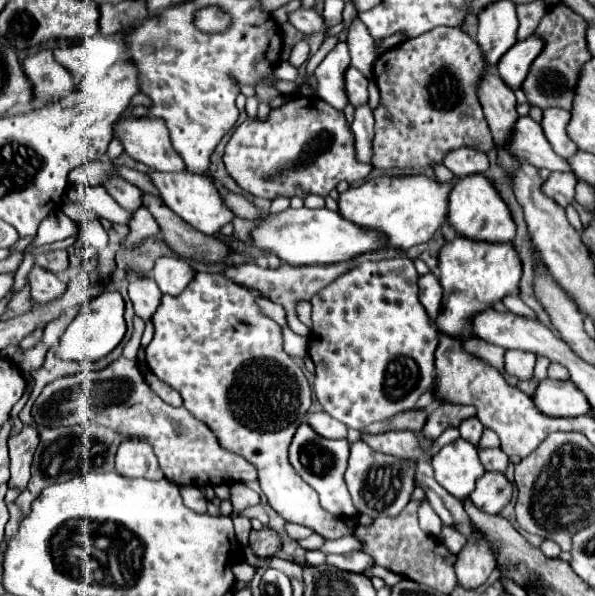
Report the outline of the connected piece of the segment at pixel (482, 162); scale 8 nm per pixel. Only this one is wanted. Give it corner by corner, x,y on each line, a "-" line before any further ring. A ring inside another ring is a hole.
457,148
449,152
449,156
445,158
445,166
457,178
463,178
463,176
485,172
489,168
489,160
487,154
477,148

